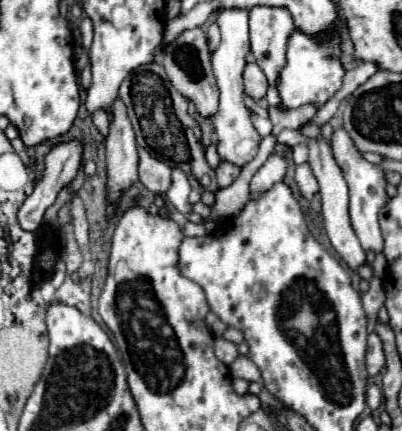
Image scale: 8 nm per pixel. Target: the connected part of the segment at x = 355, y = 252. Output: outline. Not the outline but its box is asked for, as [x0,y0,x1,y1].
[302,123,366,269]

